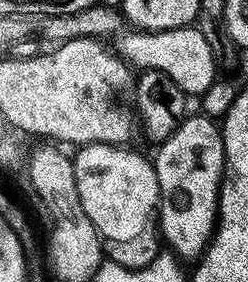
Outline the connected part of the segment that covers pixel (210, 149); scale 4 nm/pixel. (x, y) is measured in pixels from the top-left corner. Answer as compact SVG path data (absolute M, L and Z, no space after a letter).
M204 113L186 114L178 122L177 128L156 148L155 166L158 175L160 197L159 218L161 217L161 235L169 242L168 250L182 261L196 261L201 258L213 230L217 227L217 202L225 173L225 137L218 120Z

